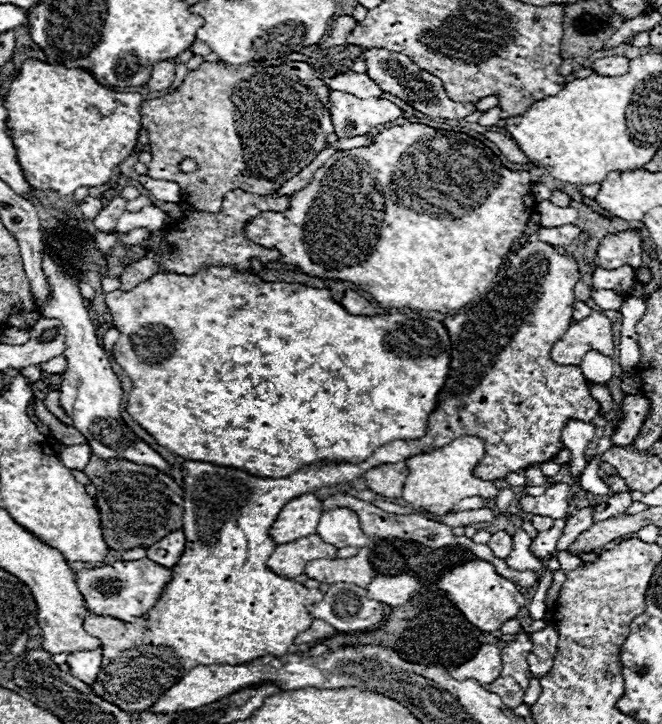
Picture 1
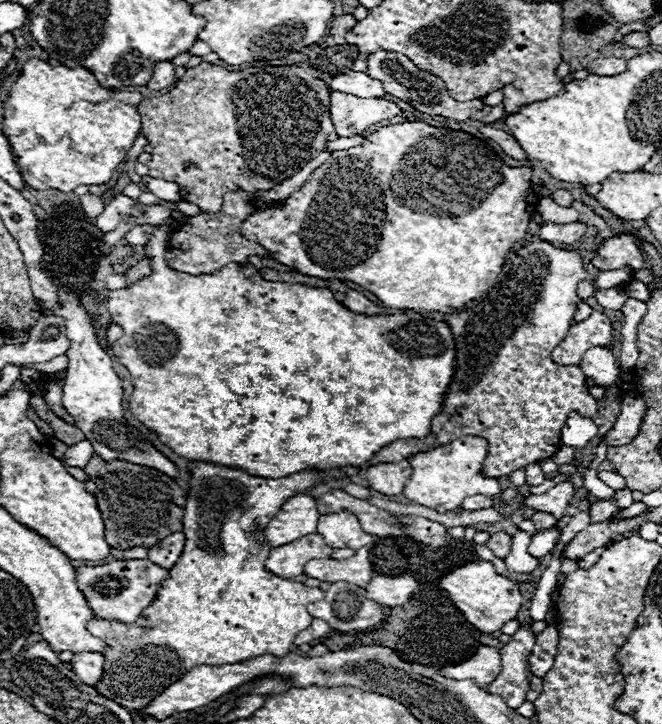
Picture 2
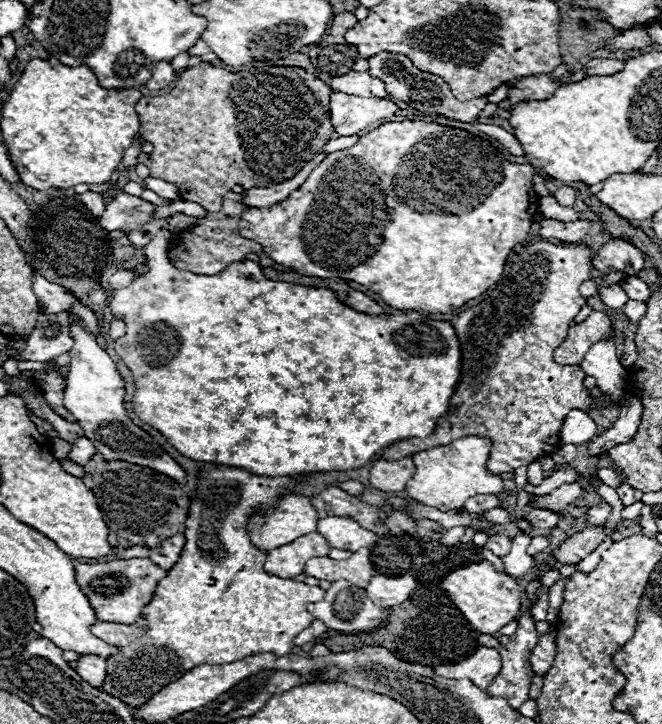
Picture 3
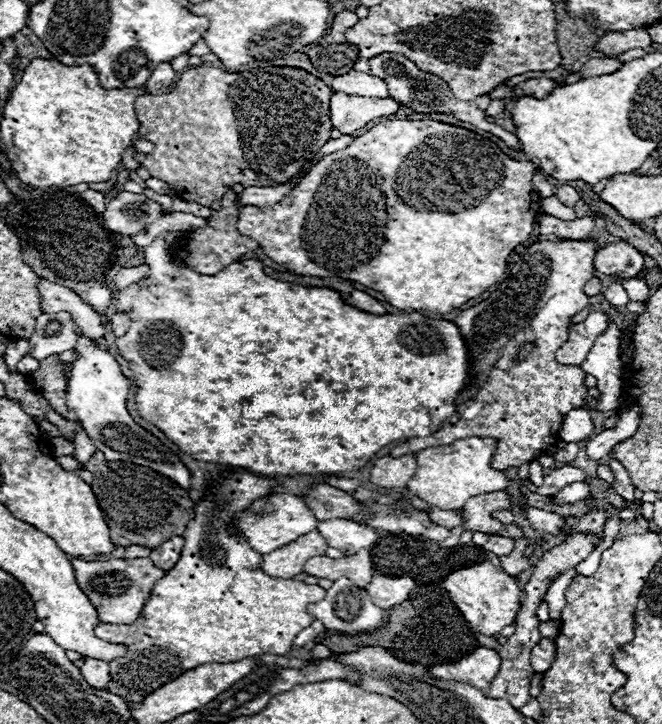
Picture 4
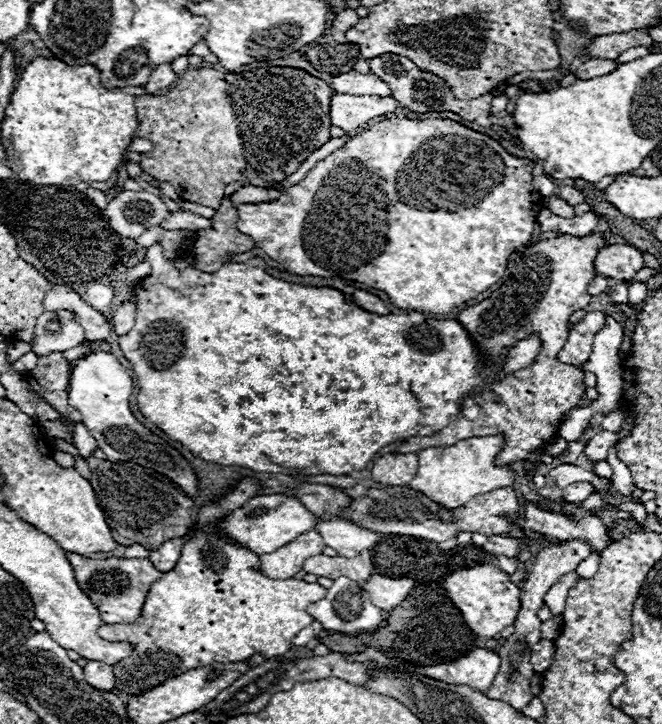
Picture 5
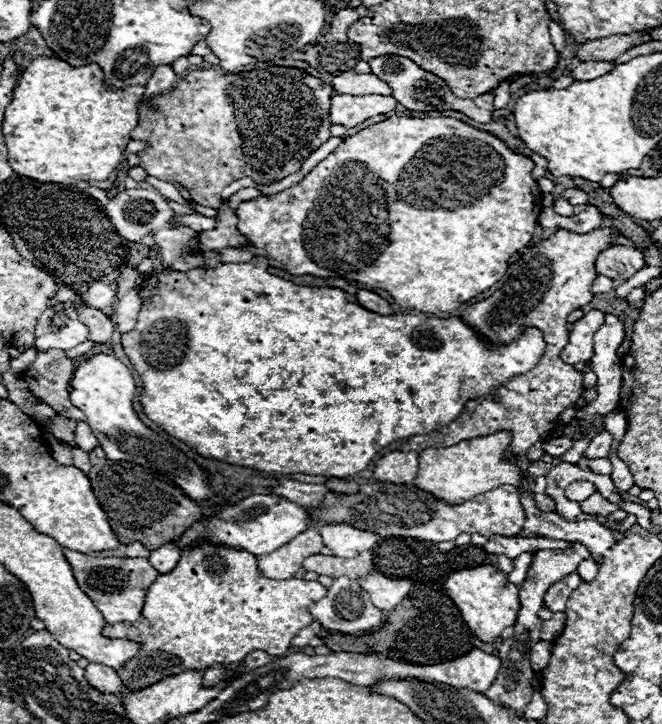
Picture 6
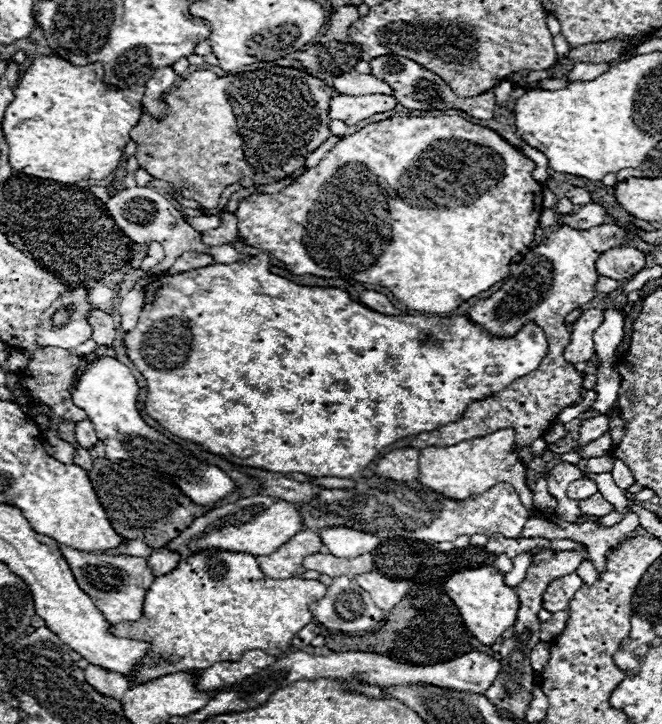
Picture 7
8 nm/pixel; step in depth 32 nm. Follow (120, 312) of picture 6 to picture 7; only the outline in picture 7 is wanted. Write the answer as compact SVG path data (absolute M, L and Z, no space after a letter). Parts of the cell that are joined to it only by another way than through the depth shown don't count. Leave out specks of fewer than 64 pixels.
M130 290L118 304L118 320L122 330L132 330L138 324L140 312L144 308L144 292Z

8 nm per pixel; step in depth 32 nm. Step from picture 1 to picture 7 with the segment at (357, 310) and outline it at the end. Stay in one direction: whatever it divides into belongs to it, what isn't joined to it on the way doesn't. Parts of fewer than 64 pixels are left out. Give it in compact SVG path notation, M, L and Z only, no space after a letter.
M364 290L362 296L360 296L360 302L366 304L368 308L380 312L380 314L390 314L390 316L404 314L400 308L394 306L394 302L392 302L388 296L384 296L384 294L380 294L380 292L374 292L374 290Z

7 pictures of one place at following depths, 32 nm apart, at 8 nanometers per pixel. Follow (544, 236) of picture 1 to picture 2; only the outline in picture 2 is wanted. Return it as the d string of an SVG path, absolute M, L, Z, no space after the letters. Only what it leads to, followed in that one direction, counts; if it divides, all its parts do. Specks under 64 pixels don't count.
M542 222L542 228L538 232L540 240L546 242L560 242L560 244L574 244L586 234L588 226L582 222L570 222L570 224L552 224Z

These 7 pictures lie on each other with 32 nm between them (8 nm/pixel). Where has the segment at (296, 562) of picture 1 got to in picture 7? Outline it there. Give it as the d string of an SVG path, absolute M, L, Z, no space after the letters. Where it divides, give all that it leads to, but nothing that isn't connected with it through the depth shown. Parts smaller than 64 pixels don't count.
M302 530L300 534L292 536L284 546L274 550L272 554L258 556L256 560L260 564L260 570L268 578L282 580L282 578L294 576L300 570L302 560L308 554L316 554L320 544L322 544L322 540L318 534L312 534L310 530Z

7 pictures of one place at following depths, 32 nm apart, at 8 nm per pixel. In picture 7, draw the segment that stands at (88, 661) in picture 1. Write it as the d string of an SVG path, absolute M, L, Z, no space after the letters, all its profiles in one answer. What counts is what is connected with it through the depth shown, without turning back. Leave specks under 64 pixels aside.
M88 666L84 670L86 674L86 682L100 690L100 694L108 694L108 698L116 698L116 700L122 700L122 694L126 694L130 690L130 682L126 678L122 678L120 674L114 674L114 672L106 672L106 670L100 670L98 666Z

